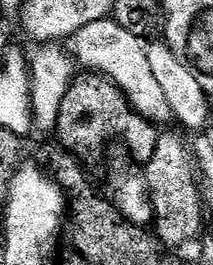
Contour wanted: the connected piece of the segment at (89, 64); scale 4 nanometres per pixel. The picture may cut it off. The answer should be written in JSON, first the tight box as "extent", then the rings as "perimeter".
{"extent":[70,16,173,124],"perimeter":[[[109,16],[102,20],[94,20],[92,24],[86,24],[84,28],[78,28],[78,32],[73,34],[70,39],[70,50],[75,61],[79,65],[81,62],[80,66],[85,71],[103,74],[114,83],[125,94],[133,109],[142,117],[148,118],[155,124],[173,121],[165,93],[162,92],[161,85],[150,72],[150,60],[145,39],[134,36],[134,32],[126,32],[126,28],[122,28],[122,24],[118,24]]]}

